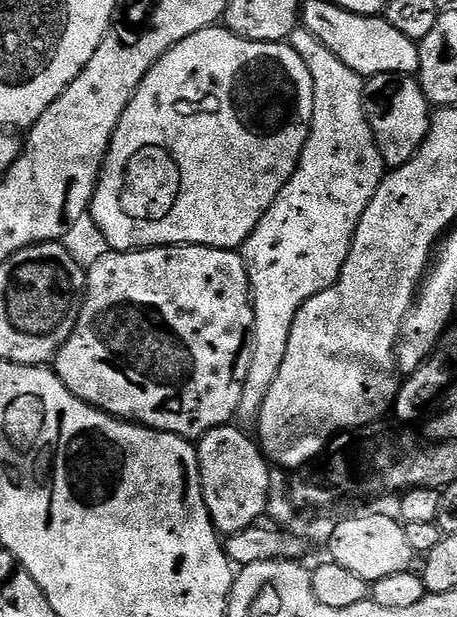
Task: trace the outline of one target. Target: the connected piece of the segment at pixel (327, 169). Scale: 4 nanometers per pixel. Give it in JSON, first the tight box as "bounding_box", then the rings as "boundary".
{"bounding_box":[235,26,385,426],"boundary":[[[302,26],[295,29],[289,43],[301,54],[313,78],[313,118],[311,133],[291,181],[277,194],[273,206],[265,210],[241,249],[255,311],[249,374],[245,374],[241,402],[235,411],[238,423],[243,426],[261,416],[268,403],[267,396],[272,395],[271,387],[277,374],[281,374],[289,330],[297,310],[309,298],[338,282],[361,214],[365,214],[385,175],[385,165],[363,108],[364,77],[349,70],[333,50],[317,42]]]}

